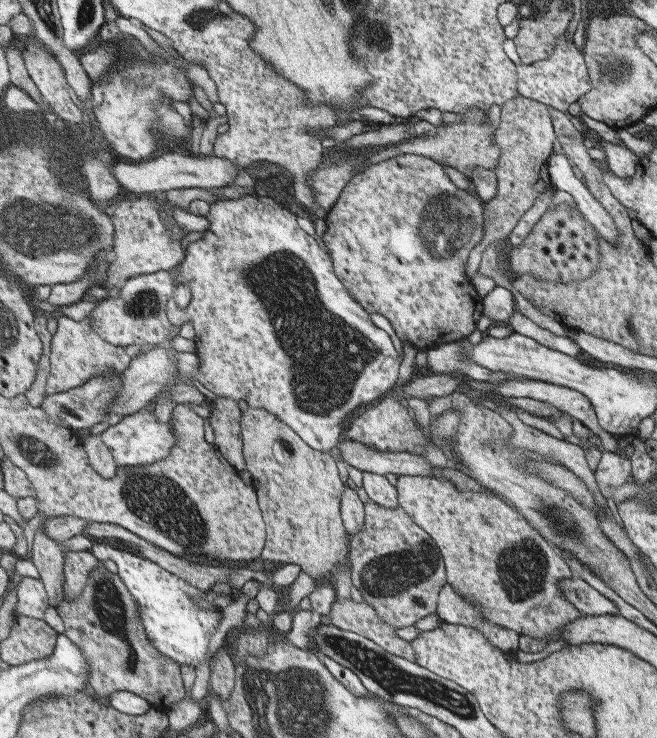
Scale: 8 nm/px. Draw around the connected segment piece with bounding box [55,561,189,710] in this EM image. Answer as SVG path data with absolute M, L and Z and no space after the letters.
M101 565L91 574L91 580L88 580L87 590L76 600L65 598L65 601L55 607L58 615L65 626L66 636L76 641L87 654L91 665L93 666L93 675L91 684L95 692L102 698L111 698L116 692L126 690L135 692L144 698L147 698L155 708L170 709L177 702L182 702L189 696L186 686L184 686L184 676L182 676L182 665L173 658L166 656L155 644L150 641L146 628L142 624L140 616L140 606L120 574L114 574Z

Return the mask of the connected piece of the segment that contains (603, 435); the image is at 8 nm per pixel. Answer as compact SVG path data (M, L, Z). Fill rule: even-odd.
M516 379L516 380L504 380L502 384L492 384L488 381L468 380L468 384L474 390L482 390L482 392L496 392L496 394L502 395L506 398L532 398L532 400L538 400L540 402L546 402L546 404L552 404L556 406L560 411L568 414L570 417L580 420L584 426L587 426L597 434L601 440L606 451L620 453L620 446L617 443L617 436L603 429L596 418L596 414L592 404L588 401L588 398L581 392L572 388L566 388L565 386L558 386L557 384L550 384L548 382L536 381L533 379Z

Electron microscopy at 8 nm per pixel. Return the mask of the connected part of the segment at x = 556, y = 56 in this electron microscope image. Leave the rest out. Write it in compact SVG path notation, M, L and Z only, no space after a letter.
M563 34L548 58L519 66L517 87L523 97L567 113L570 104L574 104L583 94L592 90L592 80L588 75L581 50L578 50L578 47Z

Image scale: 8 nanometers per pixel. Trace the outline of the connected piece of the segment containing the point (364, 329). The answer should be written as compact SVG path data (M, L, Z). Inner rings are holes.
M246 194L244 198L238 200L219 200L214 204L209 204L210 210L207 214L210 220L210 228L199 240L191 243L188 248L188 255L183 264L174 272L160 271L156 274L144 274L137 277L131 277L120 288L120 296L104 298L96 309L92 312L93 324L96 333L104 337L108 343L116 346L130 347L132 345L146 346L148 344L165 346L168 343L168 336L172 334L174 325L181 327L184 323L191 322L196 330L197 352L200 355L200 371L194 375L204 387L214 392L217 397L228 397L234 401L244 400L250 406L266 409L274 415L280 416L286 424L296 429L300 436L312 448L322 451L334 450L334 446L340 440L342 434L342 422L344 418L353 410L356 410L360 404L372 402L380 396L380 390L385 396L388 390L394 386L398 380L400 364L402 364L402 354L394 348L390 336L383 330L374 325L370 319L371 313L364 310L356 299L348 294L348 290L342 286L343 281L338 280L335 268L332 268L330 257L320 246L318 242L310 236L305 230L302 230L300 223L302 220L298 213L295 213L288 206L284 206L279 200L274 200L272 196L260 195L259 197ZM188 283L194 291L194 300L188 308L180 309L174 301L176 287L179 284ZM276 320L280 326L276 328Z

